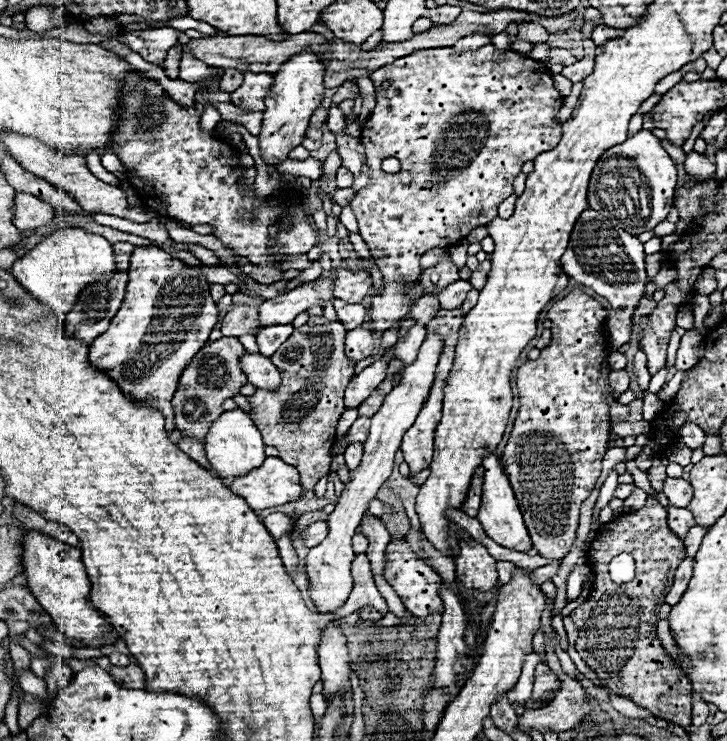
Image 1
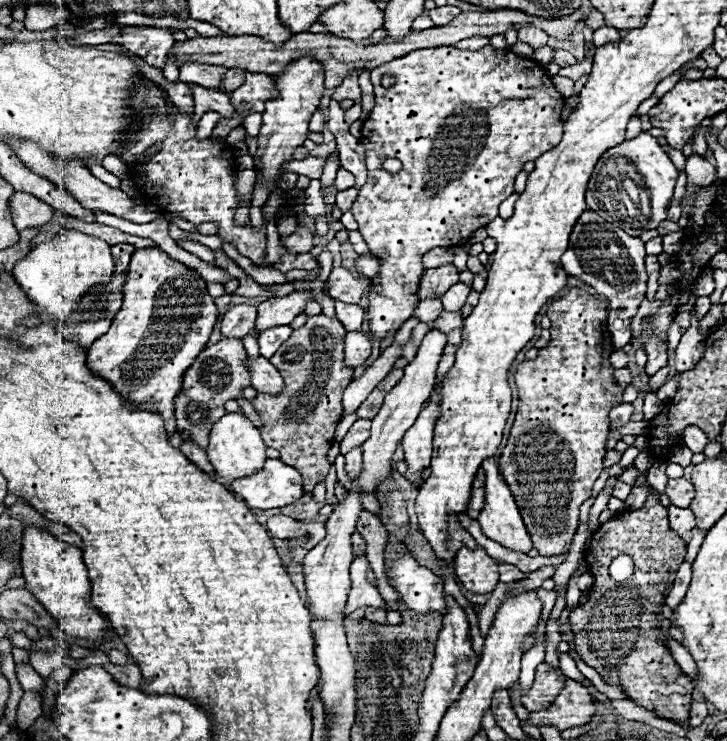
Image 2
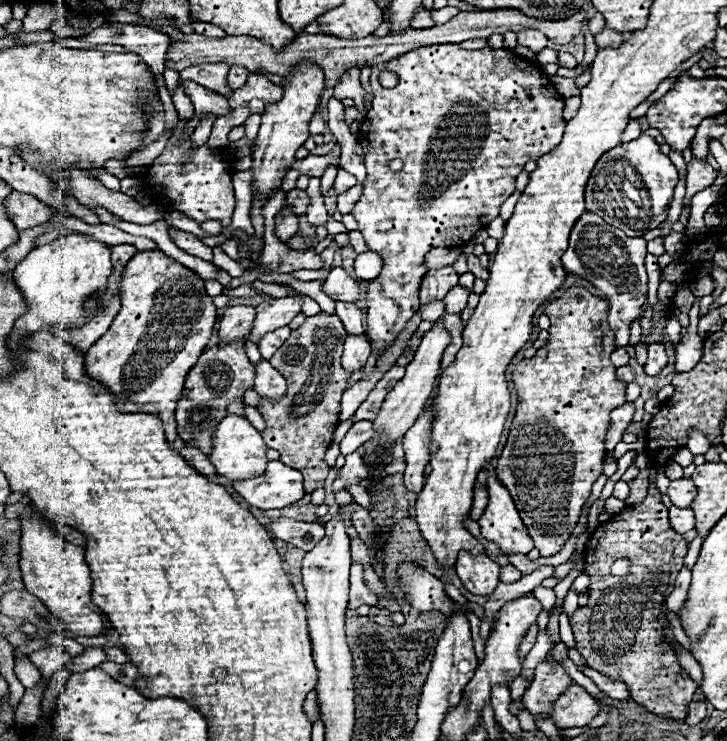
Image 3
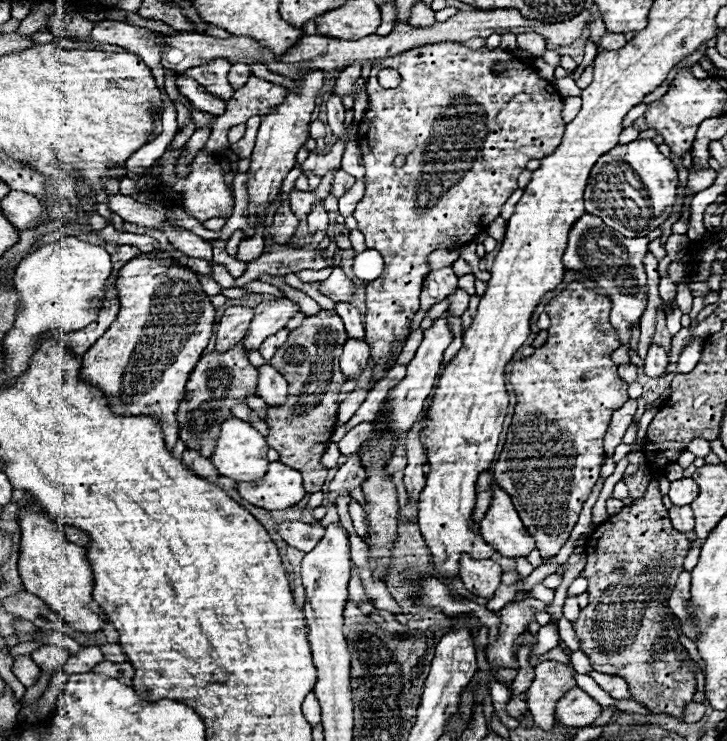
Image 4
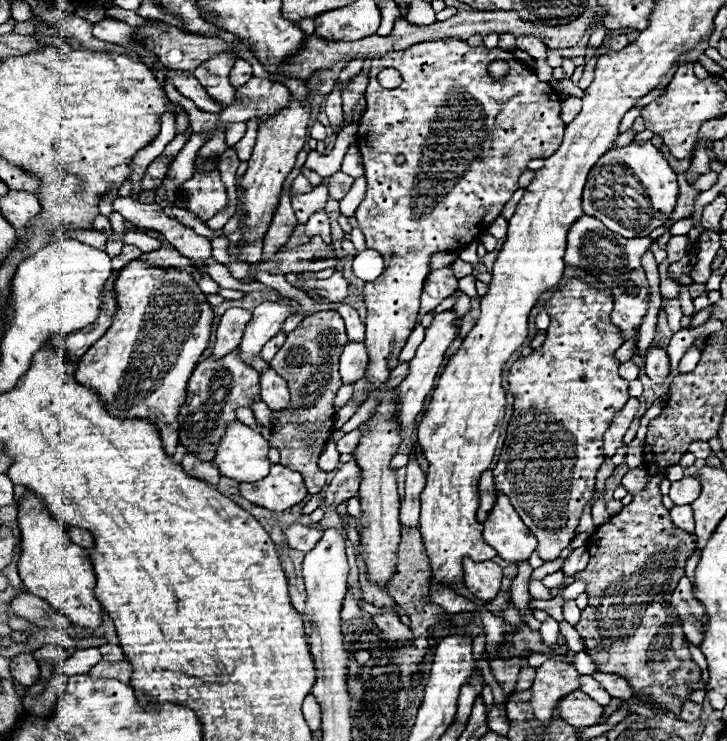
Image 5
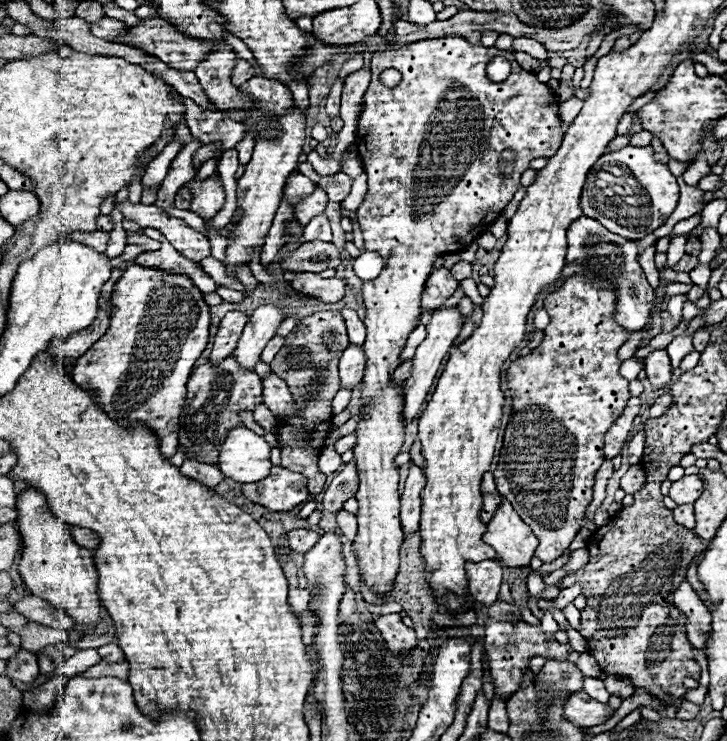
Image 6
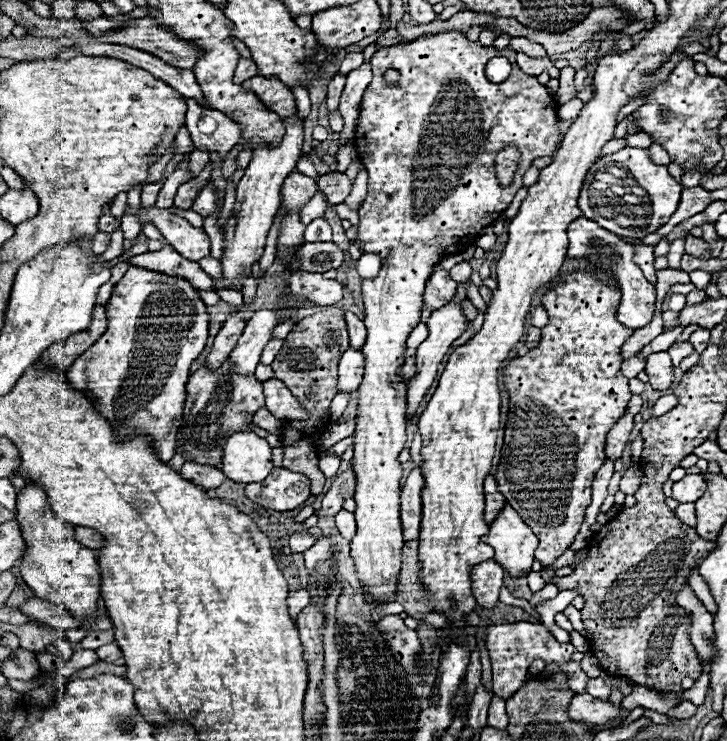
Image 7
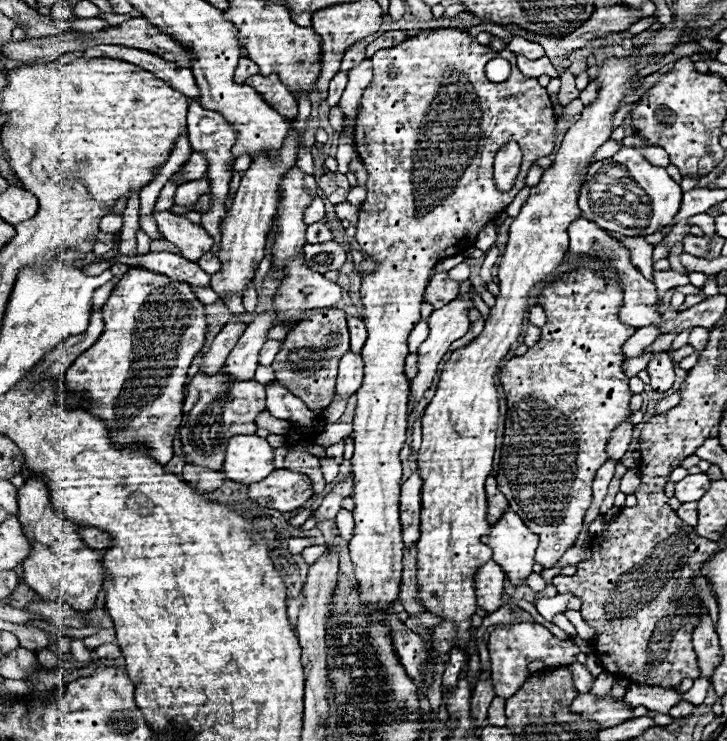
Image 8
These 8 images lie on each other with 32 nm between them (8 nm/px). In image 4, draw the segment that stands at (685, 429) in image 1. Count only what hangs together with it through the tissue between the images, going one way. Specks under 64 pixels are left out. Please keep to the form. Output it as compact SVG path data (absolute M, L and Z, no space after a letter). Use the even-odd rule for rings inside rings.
M694 438L694 440L690 440L688 450L690 450L692 454L696 454L696 456L706 456L706 454L710 452L708 446L710 446L708 440L704 440L704 438Z

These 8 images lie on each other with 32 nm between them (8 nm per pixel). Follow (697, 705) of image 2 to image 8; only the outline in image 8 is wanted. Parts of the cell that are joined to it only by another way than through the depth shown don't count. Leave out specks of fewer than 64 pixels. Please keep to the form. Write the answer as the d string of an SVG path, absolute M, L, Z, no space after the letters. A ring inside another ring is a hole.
M686 700L678 702L678 704L670 710L672 718L686 718L686 716L690 716L692 712L694 712L694 704L690 704L690 702L686 702Z

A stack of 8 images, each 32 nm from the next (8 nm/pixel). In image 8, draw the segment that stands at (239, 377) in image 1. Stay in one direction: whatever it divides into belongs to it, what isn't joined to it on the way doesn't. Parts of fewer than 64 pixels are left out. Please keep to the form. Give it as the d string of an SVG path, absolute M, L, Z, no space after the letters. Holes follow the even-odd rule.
M224 370L216 374L198 372L188 384L188 396L184 402L184 418L174 438L174 454L184 456L188 464L206 466L210 470L222 470L222 458L230 434L256 432L254 418L266 408L264 386L256 380L238 380Z

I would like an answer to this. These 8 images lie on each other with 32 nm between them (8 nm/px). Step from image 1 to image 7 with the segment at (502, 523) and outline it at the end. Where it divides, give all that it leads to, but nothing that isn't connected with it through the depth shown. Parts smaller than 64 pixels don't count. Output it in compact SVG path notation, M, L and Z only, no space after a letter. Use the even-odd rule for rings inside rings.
M508 502L498 512L496 520L490 522L490 530L486 536L482 536L482 542L494 548L494 560L502 564L514 578L530 572L538 538Z

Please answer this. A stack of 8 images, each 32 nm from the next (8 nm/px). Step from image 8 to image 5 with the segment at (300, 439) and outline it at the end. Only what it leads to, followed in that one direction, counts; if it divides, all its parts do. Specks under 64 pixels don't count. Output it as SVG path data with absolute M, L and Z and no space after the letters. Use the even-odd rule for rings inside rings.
M336 310L316 312L306 316L296 330L292 330L284 346L274 356L274 370L286 378L290 388L290 404L280 412L272 412L270 446L280 452L280 462L298 470L304 476L304 484L310 494L318 494L326 484L326 472L318 468L318 458L328 444L334 430L334 398L342 386L338 372L338 360L344 344L348 342L344 322Z

